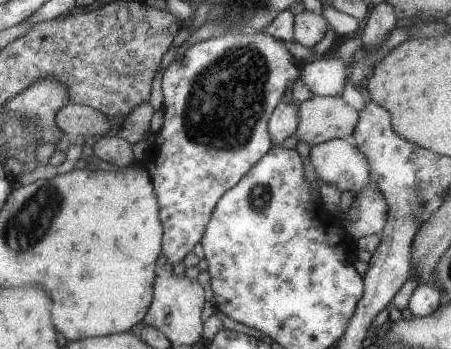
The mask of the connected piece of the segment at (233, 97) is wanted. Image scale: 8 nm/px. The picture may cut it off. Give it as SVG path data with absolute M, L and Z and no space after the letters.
M225 32L220 36L208 38L188 46L182 53L182 57L178 61L173 59L165 68L161 77L161 90L163 101L161 105L164 111L164 121L162 127L155 133L152 143L146 147L144 155L140 160L140 165L150 173L150 179L153 179L153 190L157 194L158 200L158 219L161 219L161 226L164 228L162 234L162 255L170 265L182 260L182 257L192 251L192 247L198 243L198 239L205 234L206 223L212 217L213 210L217 207L222 194L228 191L230 187L236 185L242 177L248 173L250 167L254 166L257 161L270 149L270 133L268 129L269 117L273 113L274 107L280 102L282 93L288 87L294 84L298 77L298 65L294 65L296 59L292 57L286 43L279 38L264 33L256 32L253 34L238 32Z

